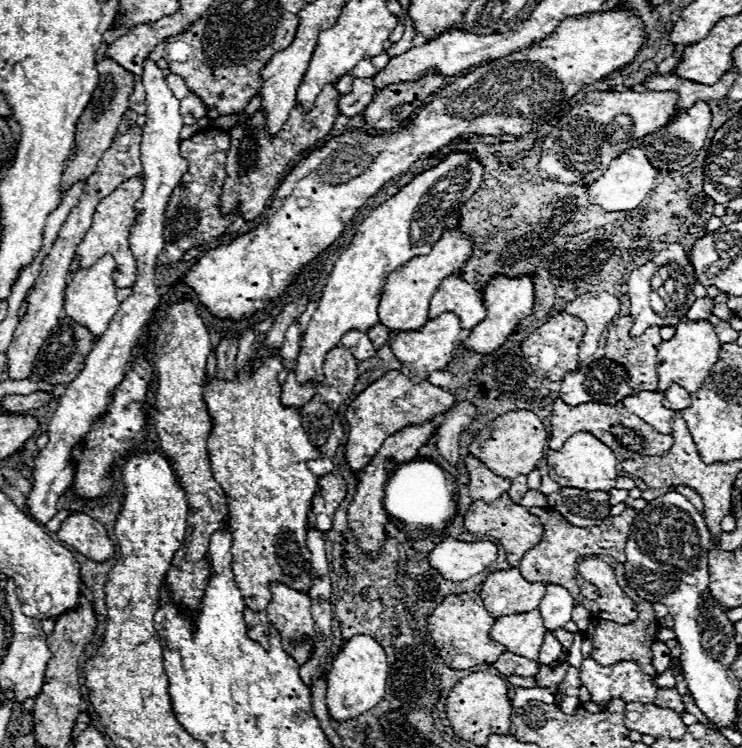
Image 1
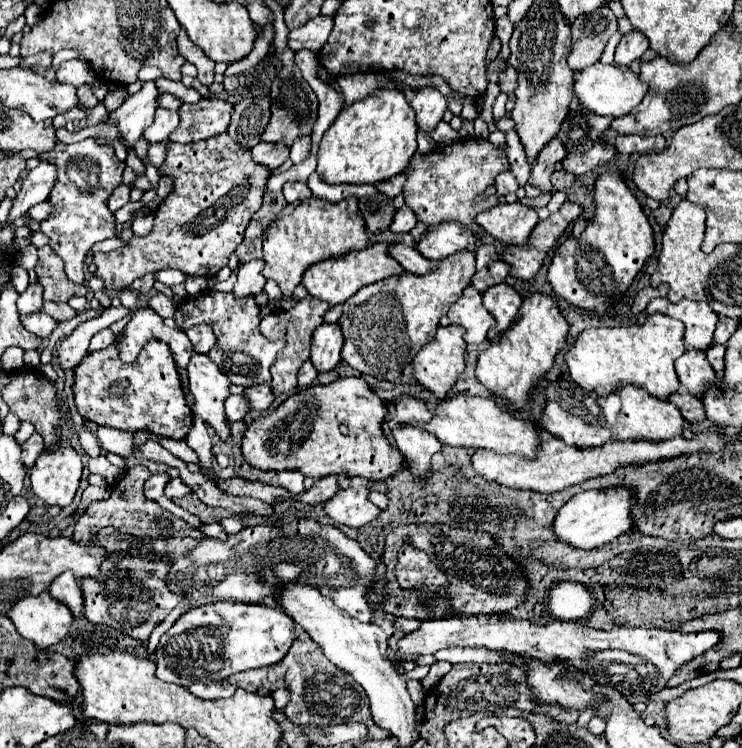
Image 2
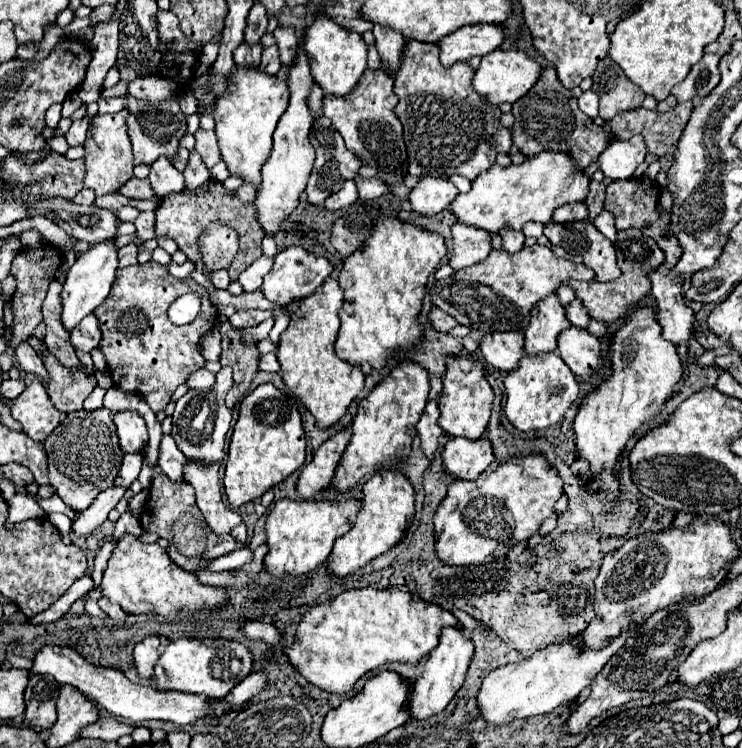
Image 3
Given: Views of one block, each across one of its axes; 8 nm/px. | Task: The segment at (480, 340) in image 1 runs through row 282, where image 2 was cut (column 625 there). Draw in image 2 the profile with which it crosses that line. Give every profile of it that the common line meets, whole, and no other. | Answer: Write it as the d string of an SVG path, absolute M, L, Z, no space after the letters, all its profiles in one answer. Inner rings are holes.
M614 486L604 490L580 492L560 508L554 520L554 532L560 540L572 544L574 548L598 548L622 536L634 526L632 506L634 506L634 492L630 488Z

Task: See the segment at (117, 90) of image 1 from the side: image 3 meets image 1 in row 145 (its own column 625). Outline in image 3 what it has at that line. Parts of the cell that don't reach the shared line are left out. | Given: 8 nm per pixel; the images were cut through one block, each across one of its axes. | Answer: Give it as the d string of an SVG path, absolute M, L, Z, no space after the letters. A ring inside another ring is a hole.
M610 56L598 64L596 72L592 74L592 82L592 92L596 92L600 98L600 118L606 122L612 120L616 112L640 108L646 96L624 76L620 66Z

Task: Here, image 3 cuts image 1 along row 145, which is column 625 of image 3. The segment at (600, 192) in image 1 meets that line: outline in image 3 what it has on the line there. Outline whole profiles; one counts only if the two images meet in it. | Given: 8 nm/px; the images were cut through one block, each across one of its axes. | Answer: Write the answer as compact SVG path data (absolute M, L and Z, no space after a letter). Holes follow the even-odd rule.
M620 634L618 638L612 638L612 642L604 650L578 652L578 646L572 640L566 640L562 644L546 646L520 662L498 666L484 678L482 688L478 692L480 716L488 724L502 726L518 718L530 718L536 714L552 712L556 706L576 700L576 696L586 686L590 686L596 674L604 668L606 660L614 656L624 646L624 642L626 634Z

